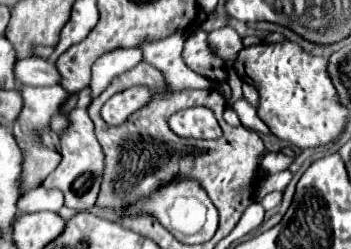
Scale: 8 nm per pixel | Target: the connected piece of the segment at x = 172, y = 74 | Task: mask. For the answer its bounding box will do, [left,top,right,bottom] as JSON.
[140,31,212,89]

